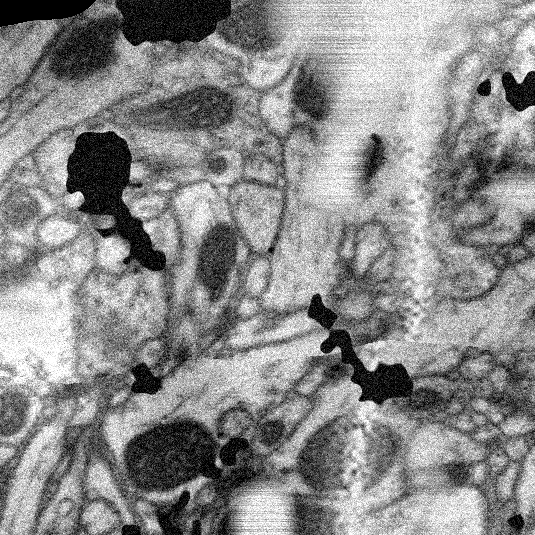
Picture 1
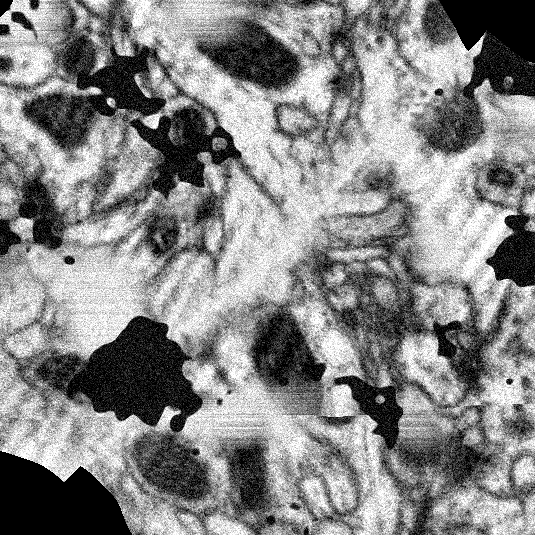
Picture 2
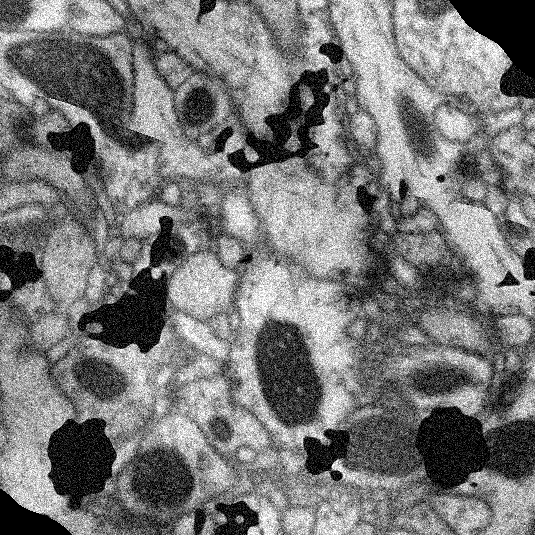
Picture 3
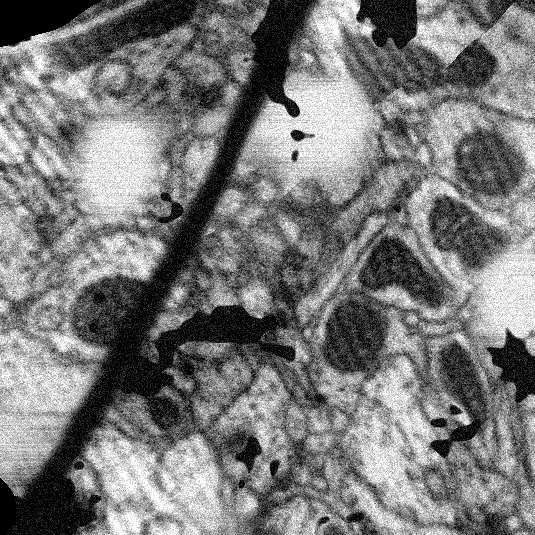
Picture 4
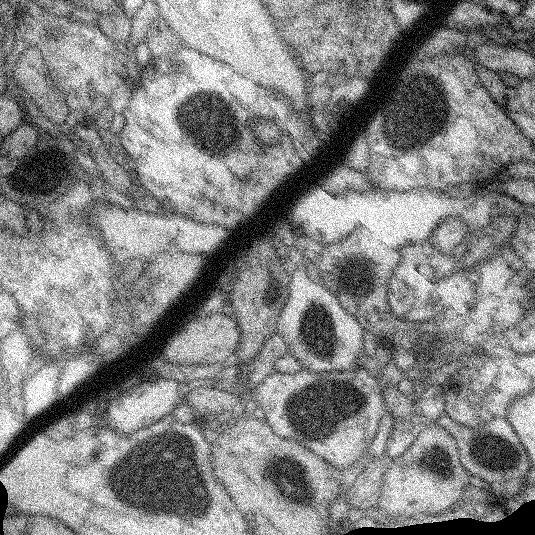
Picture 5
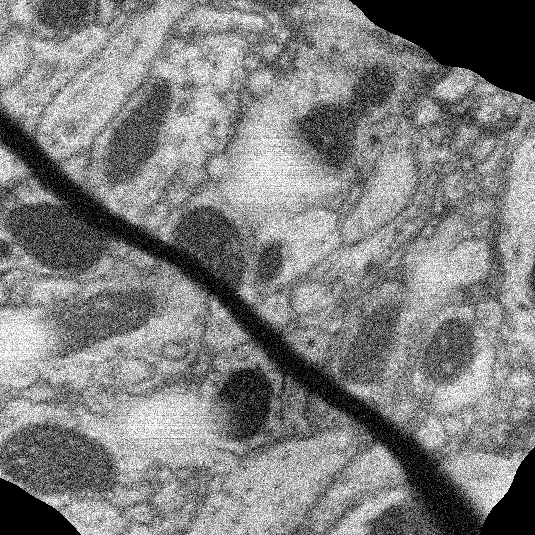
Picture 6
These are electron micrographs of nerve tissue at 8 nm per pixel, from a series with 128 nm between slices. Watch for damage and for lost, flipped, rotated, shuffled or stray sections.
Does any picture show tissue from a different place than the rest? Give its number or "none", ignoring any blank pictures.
6

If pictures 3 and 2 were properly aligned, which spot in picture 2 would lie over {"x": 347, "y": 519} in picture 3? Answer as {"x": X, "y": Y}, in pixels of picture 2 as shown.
{"x": 390, "y": 533}

